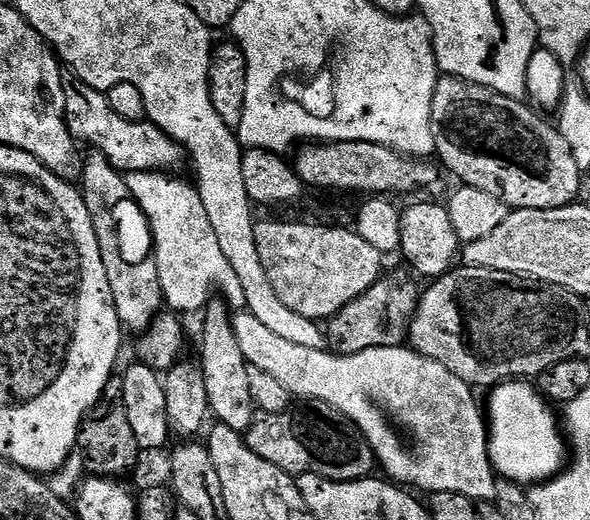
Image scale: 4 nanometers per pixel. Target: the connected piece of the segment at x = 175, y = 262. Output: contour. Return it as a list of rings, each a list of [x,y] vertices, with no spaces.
[[[128,173],[125,179],[128,191],[132,191],[150,220],[154,233],[152,264],[160,271],[165,308],[179,315],[201,314],[215,296],[214,289],[219,289],[231,310],[245,310],[244,287],[240,287],[236,271],[232,271],[224,259],[224,251],[220,251],[220,243],[216,243],[216,231],[208,223],[208,211],[204,211],[197,188],[189,180],[177,181],[177,176],[164,173]]]

